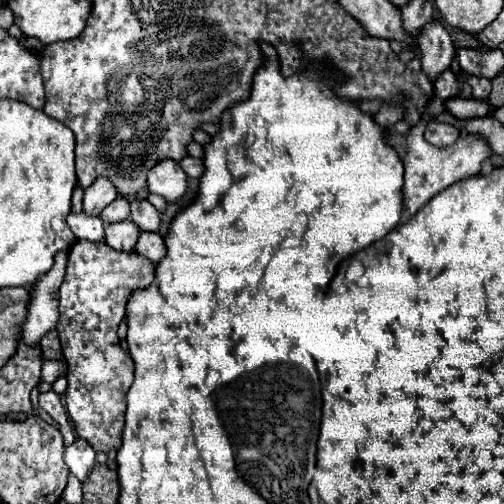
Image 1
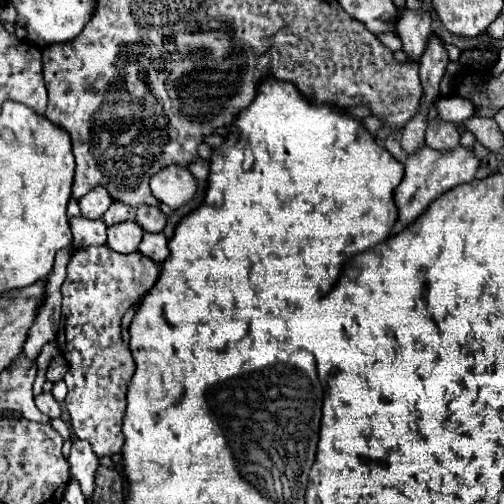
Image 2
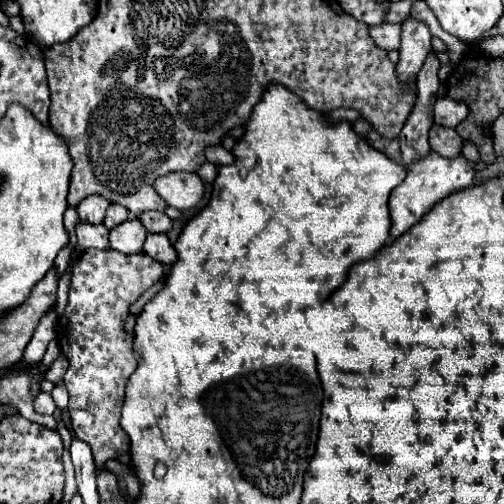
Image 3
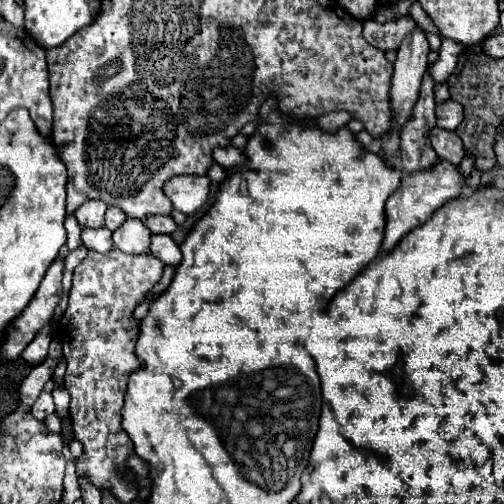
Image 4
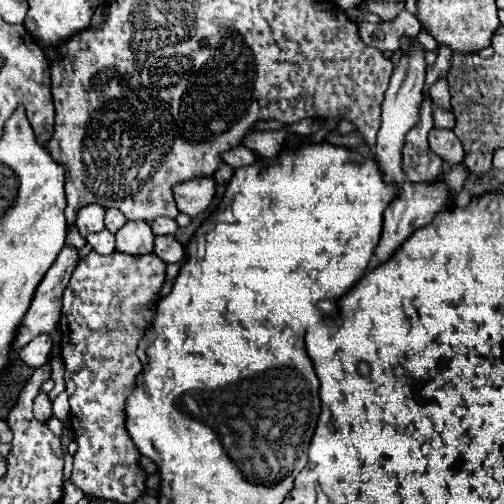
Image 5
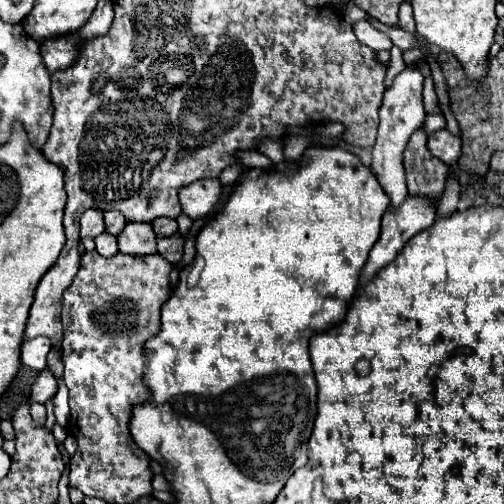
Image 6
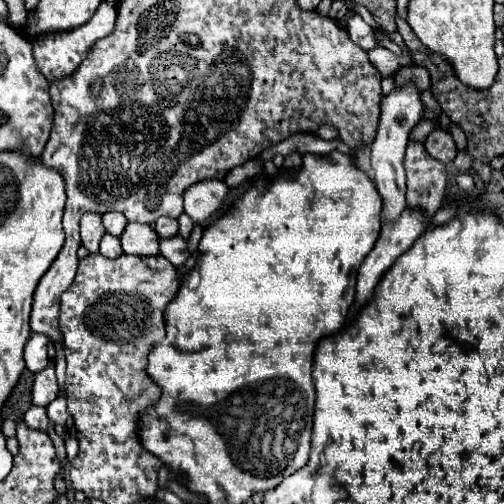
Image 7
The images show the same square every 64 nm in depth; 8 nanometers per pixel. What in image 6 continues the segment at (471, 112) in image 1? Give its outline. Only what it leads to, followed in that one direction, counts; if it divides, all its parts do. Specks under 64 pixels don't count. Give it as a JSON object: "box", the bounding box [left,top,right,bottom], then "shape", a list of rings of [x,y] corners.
{"box":[422,114,446,134],"shape":[[[428,114],[422,128],[426,130],[426,134],[432,134],[432,132],[436,132],[440,128],[446,128],[446,120],[444,120],[442,114]]]}

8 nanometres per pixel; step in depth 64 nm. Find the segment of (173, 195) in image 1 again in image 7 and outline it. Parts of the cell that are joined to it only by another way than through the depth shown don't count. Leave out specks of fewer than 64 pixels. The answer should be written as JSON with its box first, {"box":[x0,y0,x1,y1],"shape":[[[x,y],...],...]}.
{"box":[184,180,228,222],"shape":[[[202,180],[184,192],[184,212],[192,222],[204,222],[220,210],[228,192],[224,180]]]}

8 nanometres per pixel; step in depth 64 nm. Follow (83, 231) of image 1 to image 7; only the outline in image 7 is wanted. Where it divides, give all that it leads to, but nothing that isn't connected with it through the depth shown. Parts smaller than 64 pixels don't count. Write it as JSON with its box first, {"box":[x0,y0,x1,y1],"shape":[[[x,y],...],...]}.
{"box":[100,234,124,258],"shape":[[[104,234],[102,242],[100,242],[100,254],[106,256],[106,258],[118,258],[118,256],[122,256],[124,250],[122,250],[120,240],[116,236],[112,236],[112,234]]]}

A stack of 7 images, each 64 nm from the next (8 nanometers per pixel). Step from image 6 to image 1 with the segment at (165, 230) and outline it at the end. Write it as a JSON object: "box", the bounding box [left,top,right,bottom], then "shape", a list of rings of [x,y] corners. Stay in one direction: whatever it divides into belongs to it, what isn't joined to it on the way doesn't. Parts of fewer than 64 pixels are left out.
{"box":[130,200,162,232],"shape":[[[134,200],[134,202],[130,202],[130,208],[132,208],[130,218],[140,230],[158,232],[160,222],[162,222],[160,212],[148,200]]]}

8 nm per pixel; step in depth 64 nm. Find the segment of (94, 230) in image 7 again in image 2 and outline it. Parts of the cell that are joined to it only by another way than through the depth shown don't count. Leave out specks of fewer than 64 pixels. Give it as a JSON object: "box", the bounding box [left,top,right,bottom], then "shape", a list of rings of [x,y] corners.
{"box":[80,188,112,220],"shape":[[[94,188],[92,192],[88,192],[88,196],[80,198],[82,216],[90,220],[102,218],[110,204],[112,204],[112,198],[108,196],[108,192],[104,192],[104,188]]]}

